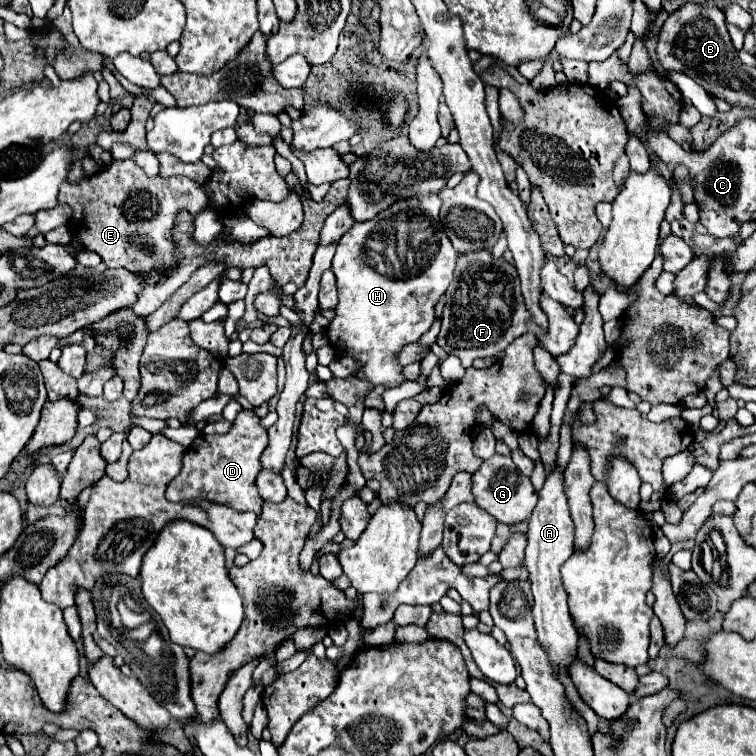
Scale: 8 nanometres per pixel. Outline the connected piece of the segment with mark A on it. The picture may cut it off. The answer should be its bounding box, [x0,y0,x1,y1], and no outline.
[525,468,577,674]

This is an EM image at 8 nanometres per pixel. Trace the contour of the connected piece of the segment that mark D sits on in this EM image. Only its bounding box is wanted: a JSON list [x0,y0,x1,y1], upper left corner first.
[167,410,267,512]

